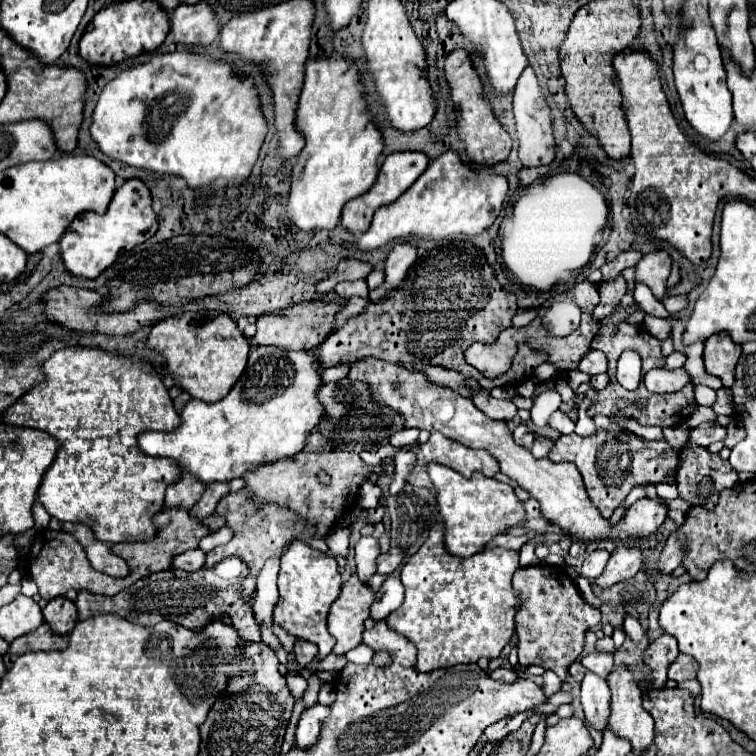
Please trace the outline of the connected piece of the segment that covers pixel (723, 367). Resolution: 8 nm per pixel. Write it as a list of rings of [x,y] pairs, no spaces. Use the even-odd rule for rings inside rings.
[[[726,332],[714,334],[704,342],[704,364],[706,372],[718,376],[724,386],[732,386],[734,374],[732,370],[736,368],[736,362],[742,354],[742,346],[736,344]]]

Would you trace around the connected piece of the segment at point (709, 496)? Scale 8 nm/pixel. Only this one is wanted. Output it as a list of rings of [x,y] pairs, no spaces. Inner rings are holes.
[[[686,444],[680,450],[680,466],[678,466],[678,476],[676,476],[676,486],[680,490],[680,496],[684,500],[690,500],[694,506],[704,506],[712,508],[718,502],[718,494],[722,488],[732,488],[738,482],[738,472],[722,460],[718,454],[712,454],[704,446],[696,444]]]

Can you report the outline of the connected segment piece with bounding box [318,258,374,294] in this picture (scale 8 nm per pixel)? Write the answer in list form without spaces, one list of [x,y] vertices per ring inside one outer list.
[[[344,258],[344,260],[340,260],[336,272],[334,272],[330,278],[326,278],[326,280],[322,280],[322,282],[318,284],[318,292],[328,294],[338,282],[366,278],[372,270],[374,270],[374,266],[368,264],[368,262],[360,262],[360,260],[356,260],[356,258]]]

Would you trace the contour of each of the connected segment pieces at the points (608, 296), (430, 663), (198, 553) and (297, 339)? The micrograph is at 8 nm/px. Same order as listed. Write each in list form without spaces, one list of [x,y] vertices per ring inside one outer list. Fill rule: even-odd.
[[[618,276],[612,280],[600,282],[600,304],[594,308],[594,318],[604,320],[626,294],[626,278]]]
[[[434,524],[424,546],[402,566],[402,584],[406,586],[404,604],[394,610],[386,622],[390,628],[406,636],[418,648],[418,672],[432,672],[448,668],[452,664],[470,664],[478,658],[498,658],[502,648],[510,642],[516,622],[514,616],[520,606],[520,598],[512,588],[512,574],[520,568],[518,552],[506,548],[490,548],[474,554],[472,558],[460,558],[448,554],[444,546],[444,524]]]
[[[186,550],[184,554],[176,556],[174,568],[194,572],[194,570],[200,570],[204,566],[204,562],[206,562],[206,552],[202,552],[202,550]]]
[[[310,300],[310,302],[290,304],[288,308],[278,310],[278,312],[266,312],[266,314],[258,316],[258,322],[256,322],[258,332],[252,338],[252,342],[262,344],[262,346],[274,344],[280,348],[290,348],[290,350],[314,350],[334,332],[334,316],[342,308],[344,308],[344,304]]]

